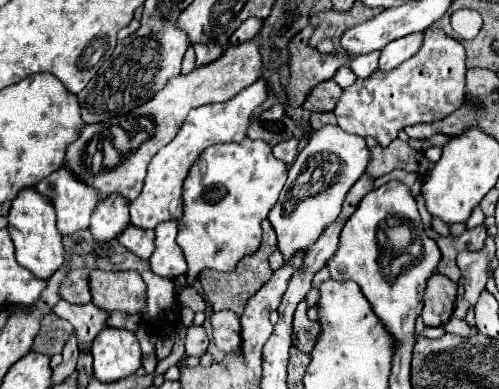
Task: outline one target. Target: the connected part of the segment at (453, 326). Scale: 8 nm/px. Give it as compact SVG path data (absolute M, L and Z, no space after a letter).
M450 318L448 324L444 326L444 330L450 334L458 334L458 336L474 336L476 334L476 328L470 328L466 324L466 320L458 320L458 318Z

